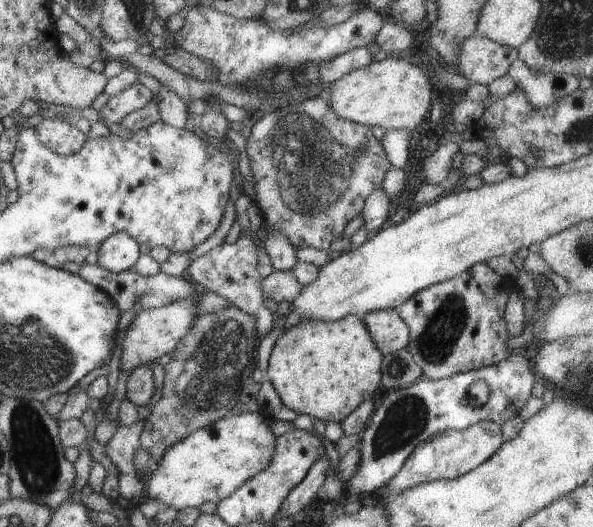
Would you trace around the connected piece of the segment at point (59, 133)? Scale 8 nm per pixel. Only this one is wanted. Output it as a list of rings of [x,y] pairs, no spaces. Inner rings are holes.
[[[42,119],[36,125],[35,133],[39,140],[52,152],[68,156],[79,151],[86,140],[74,123],[58,121],[58,119]]]

